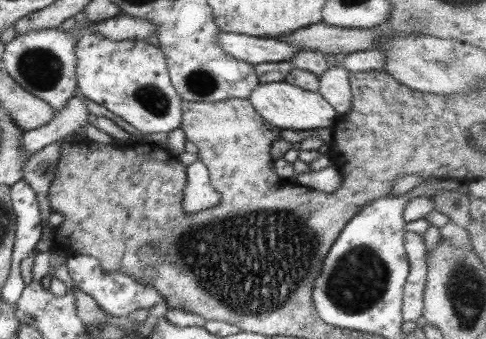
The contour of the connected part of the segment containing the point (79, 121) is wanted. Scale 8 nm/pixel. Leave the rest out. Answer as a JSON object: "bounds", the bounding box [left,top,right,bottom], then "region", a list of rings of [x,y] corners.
{"bounds":[20,95,87,158],"region":[[[74,95],[71,100],[65,102],[65,108],[61,112],[55,112],[53,118],[43,126],[23,132],[20,138],[23,156],[29,158],[42,146],[47,146],[56,140],[66,139],[87,125],[87,108],[83,102],[84,96]]]}

